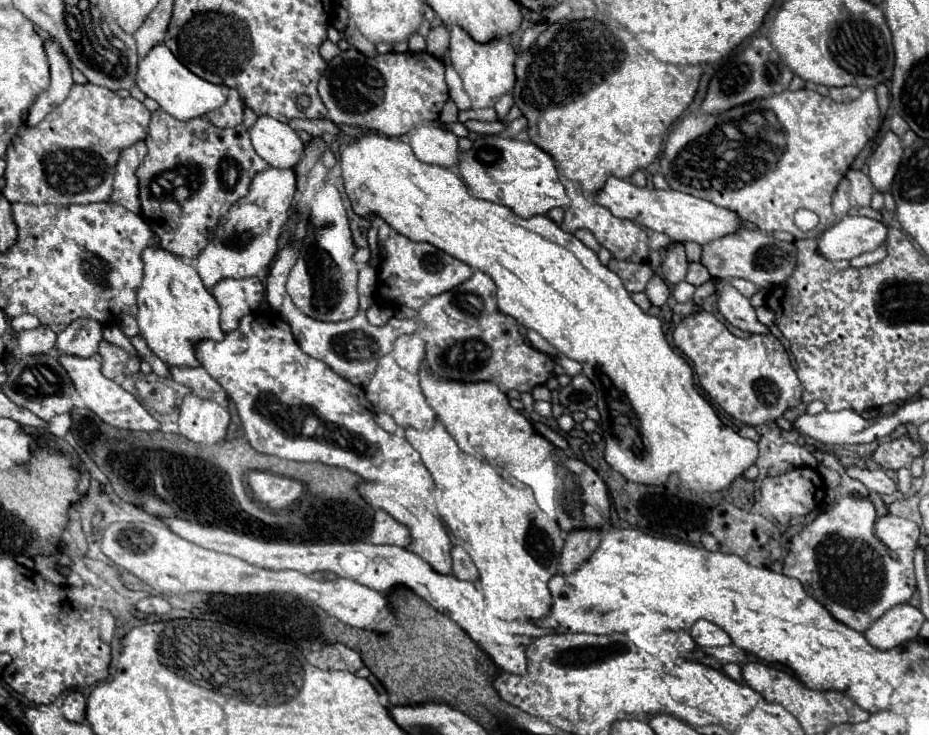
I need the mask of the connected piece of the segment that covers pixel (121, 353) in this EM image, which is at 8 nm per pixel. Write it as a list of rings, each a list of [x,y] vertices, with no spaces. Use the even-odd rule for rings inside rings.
[[[102,340],[100,348],[98,348],[98,354],[102,356],[102,374],[106,378],[112,378],[112,380],[122,378],[122,374],[126,370],[126,364],[130,360],[130,352]]]

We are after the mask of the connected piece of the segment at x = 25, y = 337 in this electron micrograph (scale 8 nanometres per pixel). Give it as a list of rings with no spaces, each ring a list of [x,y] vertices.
[[[50,326],[22,330],[18,332],[18,344],[22,354],[46,354],[56,348],[56,332]]]

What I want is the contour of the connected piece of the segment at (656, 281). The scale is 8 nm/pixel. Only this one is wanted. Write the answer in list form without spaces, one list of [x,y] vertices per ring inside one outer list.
[[[652,276],[644,292],[646,292],[648,300],[650,300],[654,306],[664,306],[666,300],[670,298],[670,288],[668,288],[668,284],[666,284],[660,276]]]

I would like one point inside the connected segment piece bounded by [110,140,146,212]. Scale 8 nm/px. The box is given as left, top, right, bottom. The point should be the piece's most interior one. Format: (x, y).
(125, 192)

